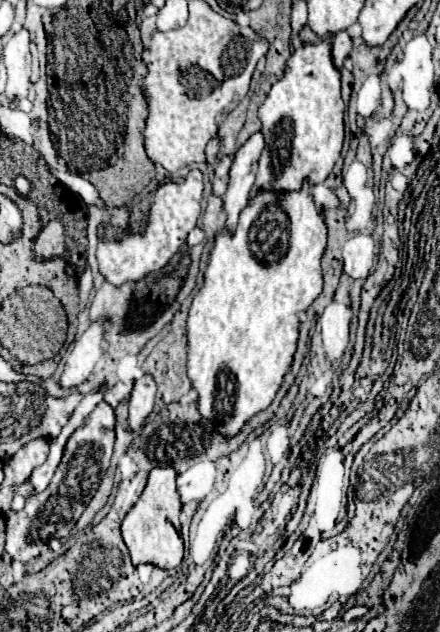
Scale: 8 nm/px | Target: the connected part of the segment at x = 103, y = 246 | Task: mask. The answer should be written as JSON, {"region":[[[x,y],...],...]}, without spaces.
{"region":[[[192,169],[186,175],[184,183],[166,183],[158,187],[156,203],[150,209],[150,221],[144,235],[130,233],[122,237],[128,225],[128,211],[110,209],[108,223],[100,225],[100,233],[106,239],[104,243],[100,243],[96,251],[100,271],[104,273],[104,277],[114,285],[122,285],[126,281],[136,281],[146,277],[152,271],[162,269],[172,259],[172,255],[180,249],[180,245],[186,241],[186,235],[196,227],[200,217],[200,201],[202,201],[202,173],[198,169]]]}

